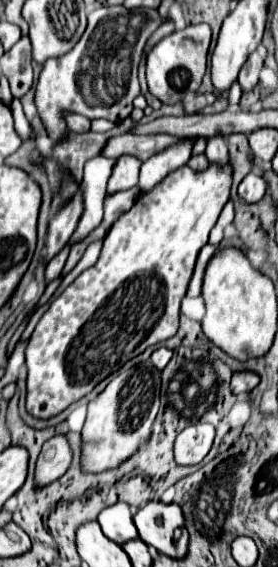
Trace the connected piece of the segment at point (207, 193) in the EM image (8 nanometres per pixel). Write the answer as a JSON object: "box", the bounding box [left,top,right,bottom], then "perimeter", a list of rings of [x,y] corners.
{"box":[25,165,231,419],"perimeter":[[[187,165],[175,169],[173,173],[169,173],[165,177],[165,181],[161,181],[153,191],[149,193],[143,193],[137,203],[127,211],[123,213],[115,223],[113,227],[109,229],[107,237],[105,237],[105,243],[103,243],[103,249],[101,249],[101,255],[99,255],[99,261],[85,269],[59,297],[55,297],[49,305],[49,309],[43,313],[43,317],[39,319],[33,335],[29,337],[29,343],[25,347],[25,365],[27,365],[27,397],[25,397],[25,409],[29,415],[37,417],[37,419],[49,419],[49,417],[55,417],[59,415],[61,411],[65,411],[71,403],[79,401],[81,397],[89,395],[95,385],[99,385],[105,377],[109,377],[111,373],[115,373],[117,369],[121,369],[129,359],[137,357],[139,353],[143,353],[147,347],[155,345],[155,343],[161,343],[169,337],[173,337],[177,333],[177,327],[179,327],[179,305],[181,305],[181,299],[187,291],[187,285],[189,285],[189,279],[193,275],[193,267],[195,267],[195,259],[199,255],[199,251],[207,245],[207,239],[209,239],[209,231],[213,229],[223,205],[229,201],[229,189],[231,189],[231,165],[227,167],[217,167],[217,165],[209,165],[207,171],[203,173],[195,173],[193,169],[189,169]]]}

